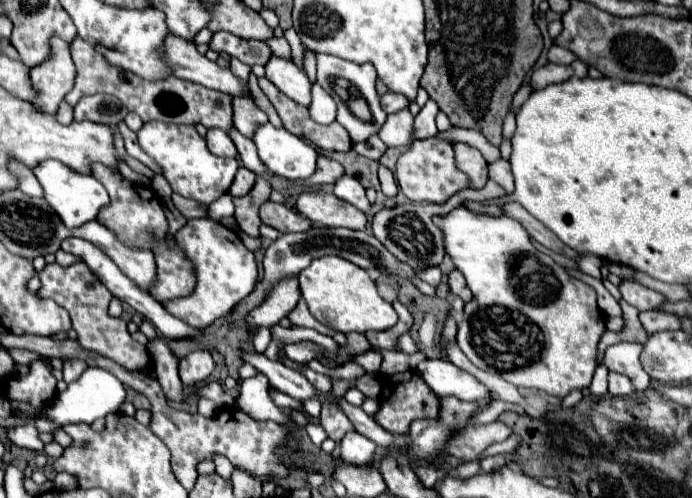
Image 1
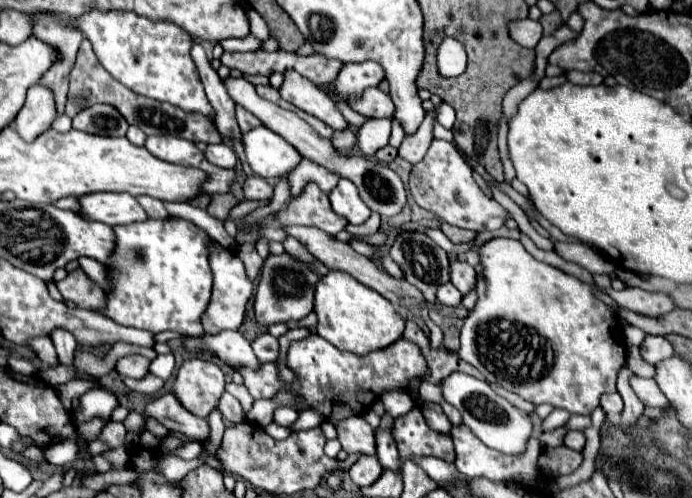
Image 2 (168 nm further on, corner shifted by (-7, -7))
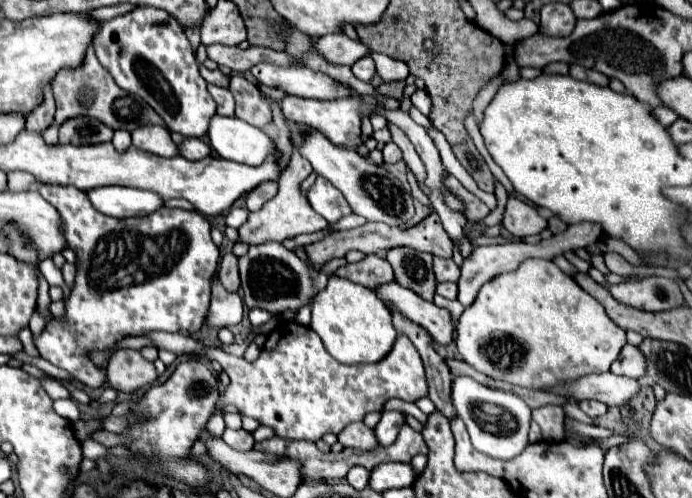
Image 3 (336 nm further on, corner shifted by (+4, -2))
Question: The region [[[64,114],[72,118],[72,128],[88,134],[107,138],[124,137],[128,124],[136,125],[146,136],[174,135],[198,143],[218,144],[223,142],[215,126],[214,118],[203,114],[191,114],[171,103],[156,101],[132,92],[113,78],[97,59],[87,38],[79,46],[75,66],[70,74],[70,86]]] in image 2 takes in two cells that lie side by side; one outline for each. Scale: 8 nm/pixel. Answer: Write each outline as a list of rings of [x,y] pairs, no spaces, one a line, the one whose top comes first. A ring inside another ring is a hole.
[[[84,38],[79,46],[75,66],[70,74],[70,86],[64,114],[74,118],[80,111],[83,111],[86,107],[91,107],[91,105],[96,105],[96,103],[108,103],[115,106],[128,124],[140,127],[146,136],[174,135],[174,137],[187,139],[195,143],[201,141],[206,144],[218,144],[224,141],[223,136],[219,134],[215,126],[214,118],[208,118],[207,115],[203,114],[191,114],[179,107],[172,106],[171,103],[138,95],[128,87],[123,86],[101,65],[91,43],[87,38]]]
[[[96,103],[72,118],[72,128],[88,134],[114,138],[126,136],[128,123],[115,106]]]

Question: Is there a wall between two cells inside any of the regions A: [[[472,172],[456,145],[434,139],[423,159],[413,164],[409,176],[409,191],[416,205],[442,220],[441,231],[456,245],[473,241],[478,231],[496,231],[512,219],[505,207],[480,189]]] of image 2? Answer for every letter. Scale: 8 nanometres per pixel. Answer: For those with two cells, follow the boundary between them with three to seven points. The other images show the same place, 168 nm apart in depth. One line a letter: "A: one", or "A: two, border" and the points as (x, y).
A: two, border (442, 220), (449, 224), (469, 228), (477, 232)

